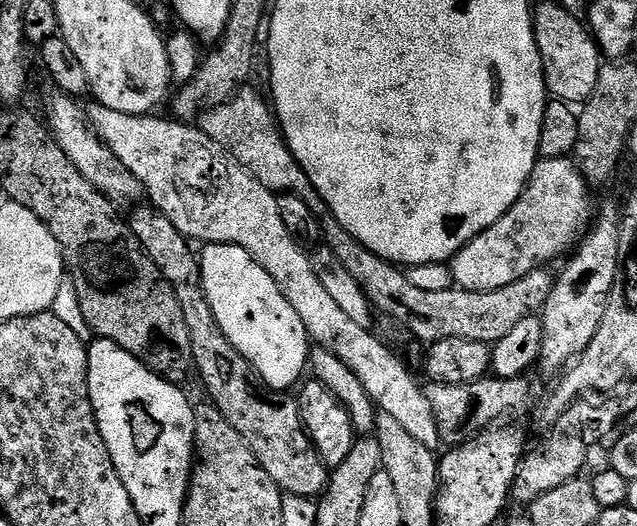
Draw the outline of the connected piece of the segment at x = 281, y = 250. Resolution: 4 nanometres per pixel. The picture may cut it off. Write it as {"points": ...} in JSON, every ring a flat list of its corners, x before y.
{"points":[[98,104,92,106,89,110,91,126,99,134,99,139,121,160,121,164,125,164,125,168,129,168,129,172,141,180,150,205,168,217,188,240,202,244,220,242,249,251,257,264,261,264,261,268,265,268,265,272,269,272,269,276,273,276,273,280,283,289,283,295,293,304,297,316,301,316,301,324,305,324,308,339,345,360,345,364,357,372,357,378,361,384,365,384,365,390,383,414,393,416,415,440,421,440,421,444,425,444,432,452,438,451,441,429,427,399,426,389,422,385,419,387,418,380,407,371,406,364,377,335,370,334,372,331,368,327,357,324,357,320,351,319,341,309,341,304,329,296,325,284,321,284,312,255,306,254,303,251,306,250,304,243,289,232,281,216,275,191,265,188,265,184,257,181,228,150,217,145,198,125,172,120,170,117,155,118,146,114,113,112,113,108]]}

